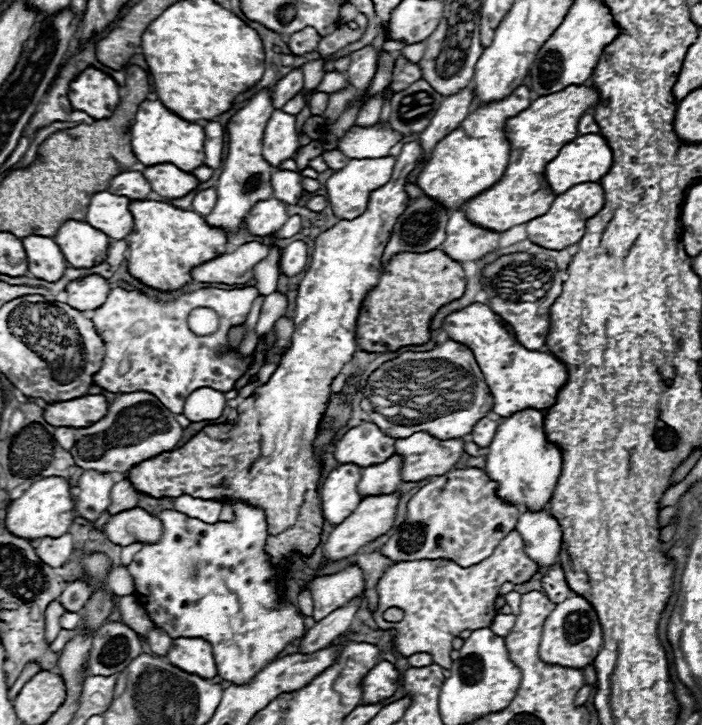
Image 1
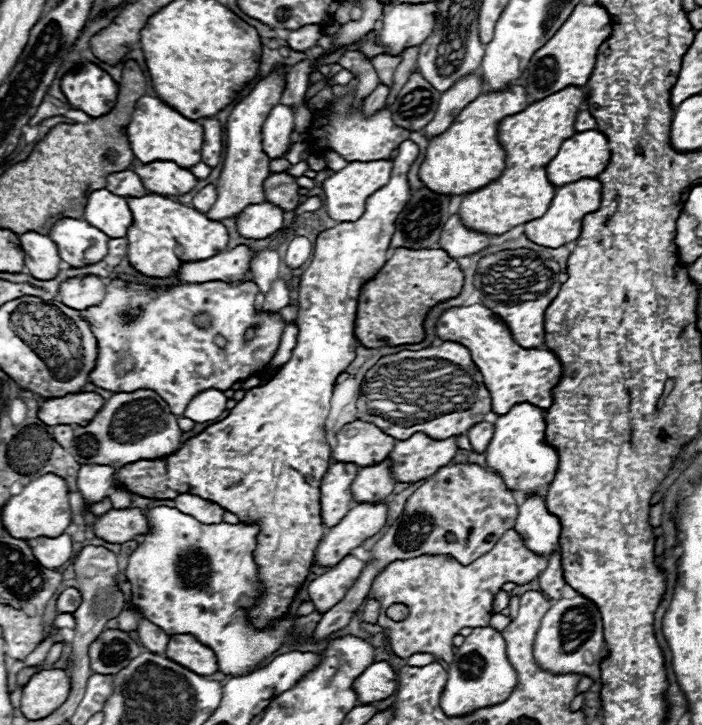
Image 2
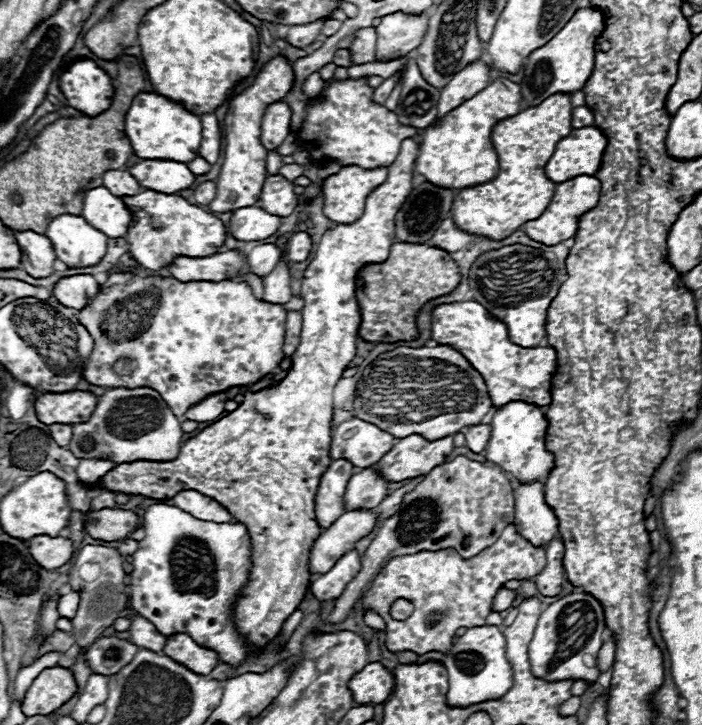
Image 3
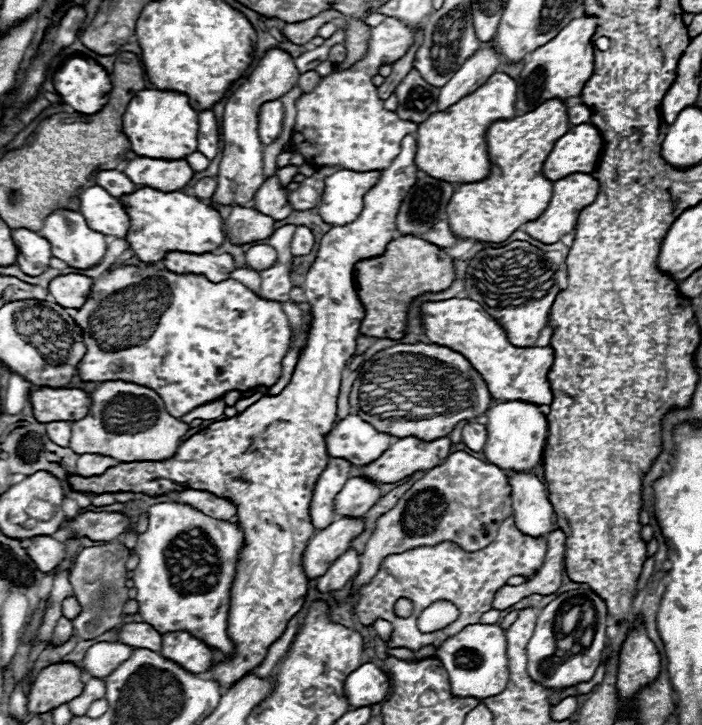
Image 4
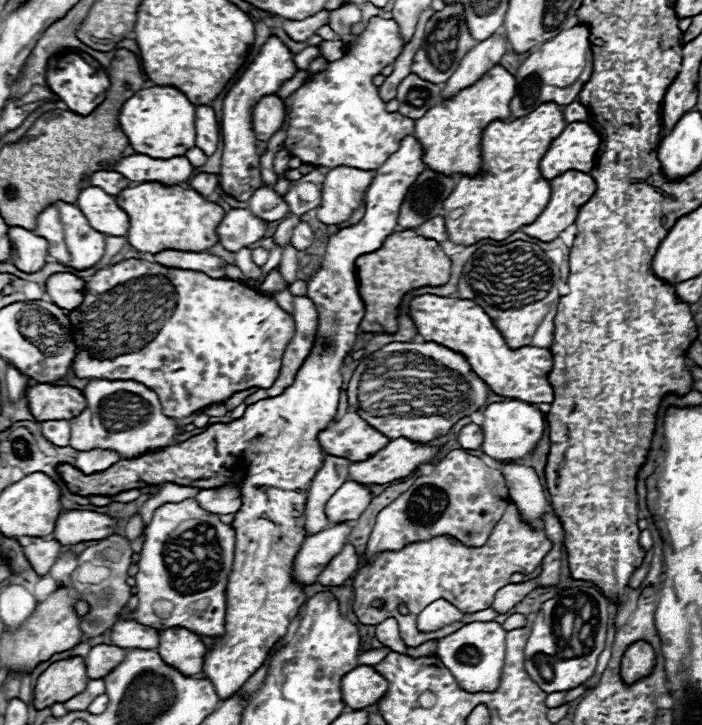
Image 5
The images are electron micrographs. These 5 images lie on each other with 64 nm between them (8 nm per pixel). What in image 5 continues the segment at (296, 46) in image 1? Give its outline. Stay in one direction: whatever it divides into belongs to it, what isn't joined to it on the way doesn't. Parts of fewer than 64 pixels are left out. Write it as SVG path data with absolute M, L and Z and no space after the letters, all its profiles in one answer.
M322 10L320 14L308 16L306 20L282 20L282 28L294 42L306 42L310 36L316 34L320 26L328 24L328 20L330 20L330 12Z

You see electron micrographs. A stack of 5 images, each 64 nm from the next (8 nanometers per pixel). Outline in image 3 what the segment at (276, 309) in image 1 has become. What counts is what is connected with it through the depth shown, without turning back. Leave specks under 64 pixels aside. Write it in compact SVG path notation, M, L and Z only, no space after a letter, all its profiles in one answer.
M280 260L272 274L264 278L264 300L270 304L286 304L290 298L290 272L286 264Z

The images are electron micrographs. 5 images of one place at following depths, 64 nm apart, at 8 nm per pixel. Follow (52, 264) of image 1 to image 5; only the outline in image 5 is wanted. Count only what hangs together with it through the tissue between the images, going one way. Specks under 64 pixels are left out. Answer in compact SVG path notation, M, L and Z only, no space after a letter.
M10 226L8 238L12 242L10 262L22 272L38 272L44 268L48 258L48 242L42 236L36 236L32 230Z

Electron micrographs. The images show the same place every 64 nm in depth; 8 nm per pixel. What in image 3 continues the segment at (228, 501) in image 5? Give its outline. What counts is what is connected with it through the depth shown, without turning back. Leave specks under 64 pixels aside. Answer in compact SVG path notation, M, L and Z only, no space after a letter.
M184 490L176 494L172 500L174 500L174 506L178 506L180 510L206 522L228 522L232 518L232 514L224 506L220 506L216 500L196 490Z

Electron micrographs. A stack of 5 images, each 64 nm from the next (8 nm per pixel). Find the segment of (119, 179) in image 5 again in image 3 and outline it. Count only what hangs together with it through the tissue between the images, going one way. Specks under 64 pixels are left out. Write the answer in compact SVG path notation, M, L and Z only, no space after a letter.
M108 170L102 176L102 182L108 190L112 190L112 194L120 194L120 196L140 194L140 190L144 190L128 170Z

